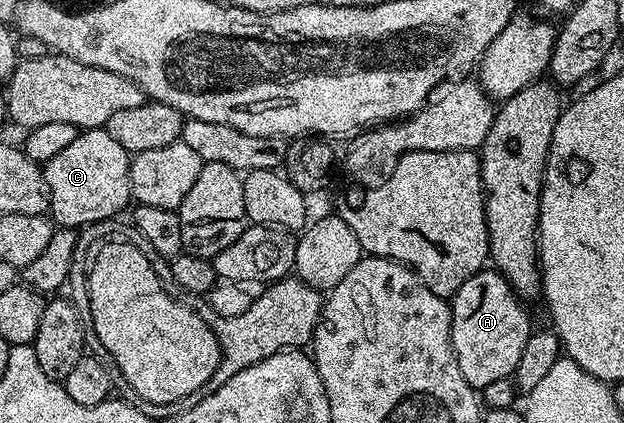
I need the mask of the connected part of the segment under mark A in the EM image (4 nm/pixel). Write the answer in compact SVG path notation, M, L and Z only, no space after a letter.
M496 269L477 271L454 293L451 300L451 345L463 381L475 389L509 379L531 334L526 304Z

